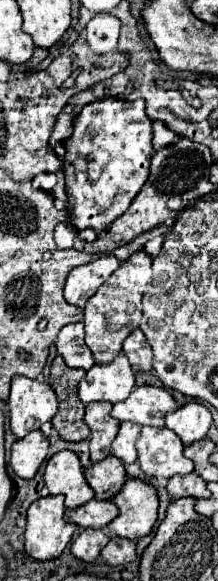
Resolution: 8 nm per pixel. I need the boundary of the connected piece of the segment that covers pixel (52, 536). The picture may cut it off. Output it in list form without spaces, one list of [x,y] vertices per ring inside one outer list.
[[[45,496],[35,500],[27,510],[25,552],[35,560],[57,558],[79,530],[65,522],[63,496]]]

